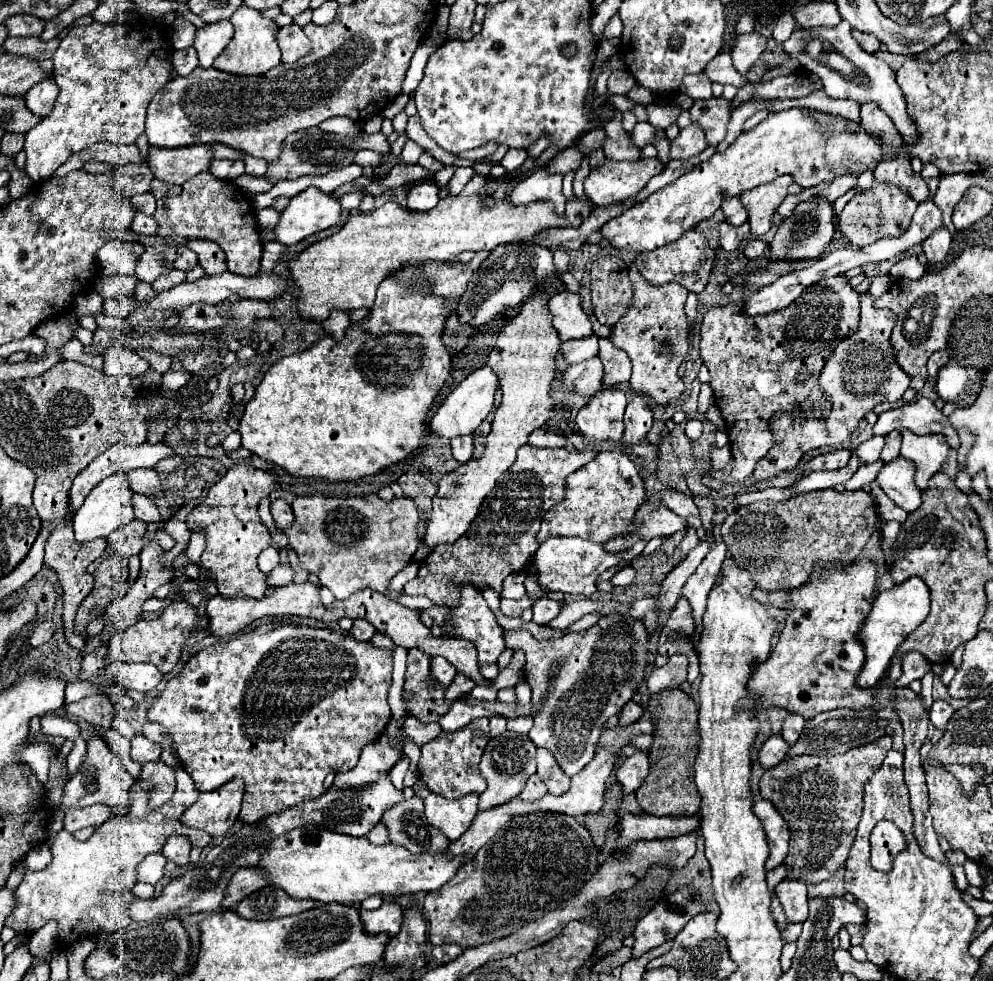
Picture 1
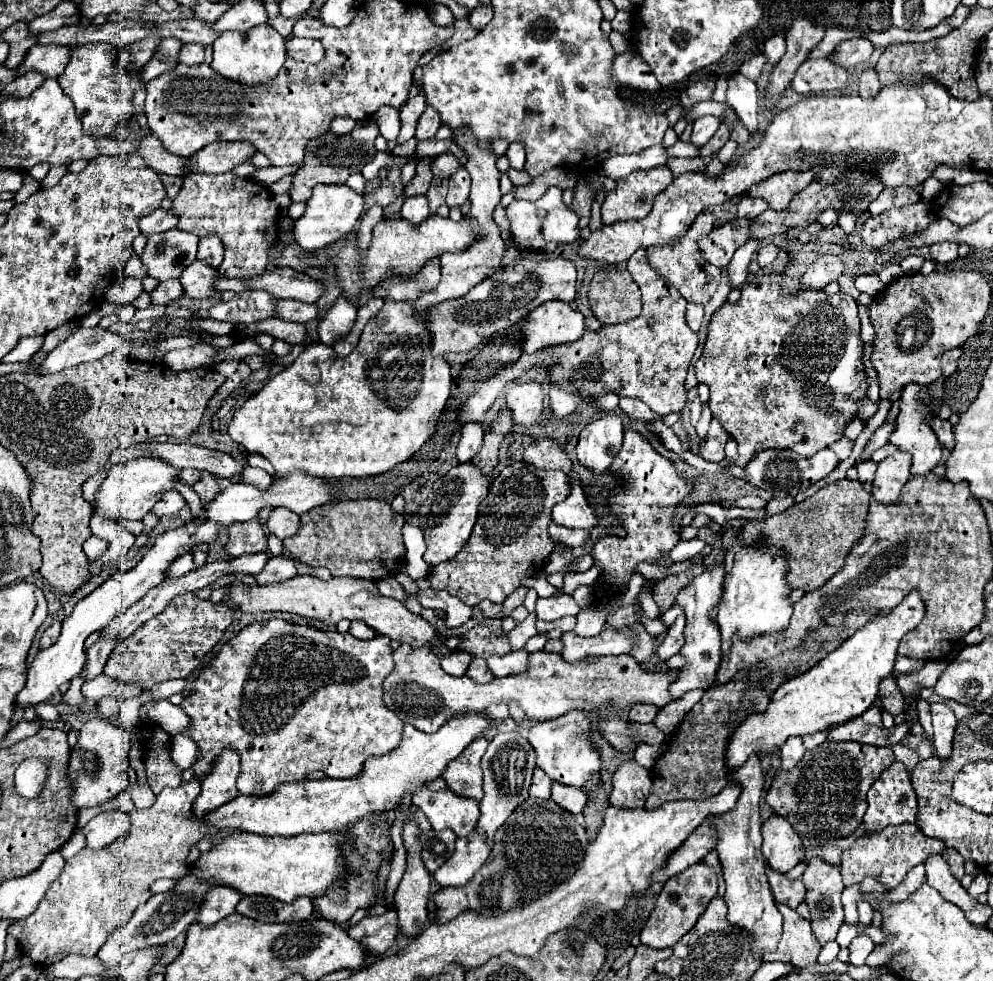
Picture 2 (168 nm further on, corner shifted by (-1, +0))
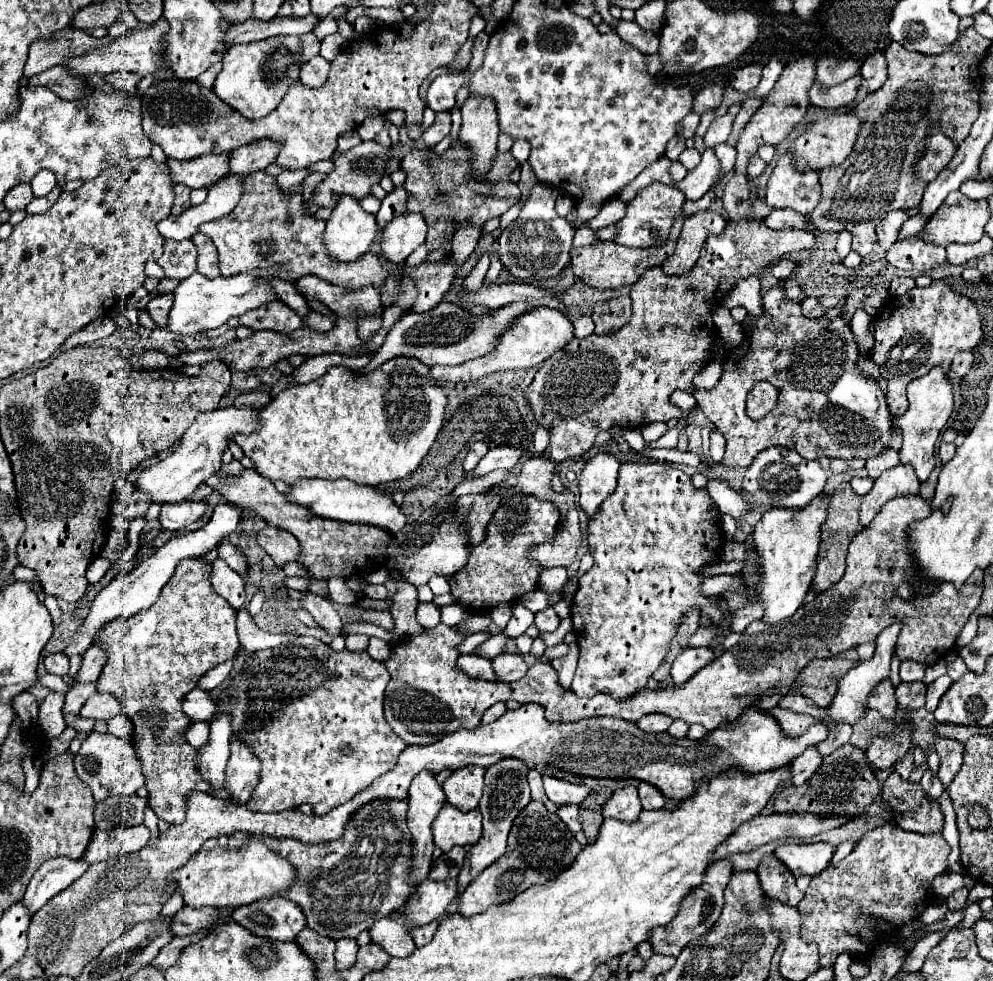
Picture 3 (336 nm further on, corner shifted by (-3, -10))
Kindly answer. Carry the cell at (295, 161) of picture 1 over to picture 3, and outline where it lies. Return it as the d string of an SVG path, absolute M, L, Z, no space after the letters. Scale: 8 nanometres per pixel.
M375 140L361 142L359 146L351 148L345 154L335 154L331 160L335 162L335 170L317 186L315 194L311 196L311 200L321 208L333 208L335 206L333 196L351 196L355 200L369 196L373 184L379 184L383 176L391 176L401 166L401 160L397 158L397 154Z

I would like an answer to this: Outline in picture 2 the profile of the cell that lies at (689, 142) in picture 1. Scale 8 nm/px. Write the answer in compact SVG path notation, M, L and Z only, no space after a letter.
M703 116L699 120L695 120L695 126L693 126L693 134L691 134L691 144L695 146L705 146L707 140L717 132L721 120L715 118L715 116Z

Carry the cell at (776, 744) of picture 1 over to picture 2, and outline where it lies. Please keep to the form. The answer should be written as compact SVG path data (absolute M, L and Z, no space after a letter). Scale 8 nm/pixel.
M789 738L781 750L779 750L779 756L781 756L781 770L791 770L803 756L805 752L805 746L801 742L801 738Z

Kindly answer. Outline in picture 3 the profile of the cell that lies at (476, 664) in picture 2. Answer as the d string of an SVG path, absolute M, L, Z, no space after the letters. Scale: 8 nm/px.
M499 654L493 658L493 668L501 682L521 680L527 672L527 664L519 654Z

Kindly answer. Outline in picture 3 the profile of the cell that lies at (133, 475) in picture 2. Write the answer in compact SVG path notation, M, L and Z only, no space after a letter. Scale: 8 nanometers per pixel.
M229 406L229 408L219 408L219 410L199 414L195 422L189 426L189 430L185 432L185 436L181 438L177 450L169 454L165 460L141 472L137 480L137 490L147 492L153 498L153 502L161 502L161 504L175 504L179 500L187 500L199 484L203 484L209 476L219 472L221 456L229 448L233 436L235 434L249 436L257 432L259 422L261 422L259 410L251 406L241 406L241 408Z

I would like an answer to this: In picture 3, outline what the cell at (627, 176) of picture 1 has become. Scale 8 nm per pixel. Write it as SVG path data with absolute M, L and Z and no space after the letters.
M651 184L645 190L641 190L635 200L629 202L627 214L623 220L619 220L619 232L615 242L627 248L655 248L663 246L669 240L669 230L675 222L675 218L681 214L685 202L685 194L675 188L675 186L665 186L665 184Z

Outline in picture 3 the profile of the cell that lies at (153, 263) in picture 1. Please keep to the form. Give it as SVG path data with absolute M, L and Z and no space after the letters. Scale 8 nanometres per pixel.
M165 240L165 252L157 264L167 272L167 278L185 280L195 272L197 248L191 240Z

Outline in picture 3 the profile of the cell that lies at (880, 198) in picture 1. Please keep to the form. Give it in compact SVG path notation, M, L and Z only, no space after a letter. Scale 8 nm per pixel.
M911 236L911 238L899 240L891 246L891 250L887 252L887 262L899 270L925 272L925 270L945 264L947 254L945 254L945 248L927 244L915 236Z

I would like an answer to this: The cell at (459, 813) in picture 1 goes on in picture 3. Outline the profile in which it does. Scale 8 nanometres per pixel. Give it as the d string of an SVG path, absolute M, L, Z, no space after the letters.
M445 804L435 818L433 836L435 846L441 852L449 852L453 846L473 846L481 838L481 812L471 810L467 814Z

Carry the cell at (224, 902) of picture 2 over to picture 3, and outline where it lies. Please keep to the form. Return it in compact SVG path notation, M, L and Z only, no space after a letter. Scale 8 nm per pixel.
M181 908L173 918L171 918L171 932L175 938L187 936L197 932L199 928L211 926L215 922L215 912L213 908Z

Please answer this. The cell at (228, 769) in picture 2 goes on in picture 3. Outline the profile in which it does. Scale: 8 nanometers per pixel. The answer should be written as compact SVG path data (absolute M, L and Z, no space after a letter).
M233 734L231 756L225 772L225 790L231 792L233 802L245 804L251 798L253 788L257 786L259 780L259 772L261 772L259 758L251 752L251 748L243 740L239 740Z

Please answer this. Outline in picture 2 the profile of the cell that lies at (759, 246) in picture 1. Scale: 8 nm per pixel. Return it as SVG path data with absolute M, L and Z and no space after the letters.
M765 244L765 246L757 252L757 264L759 264L761 268L769 266L769 264L775 260L777 252L779 252L779 248L777 248L775 244Z

